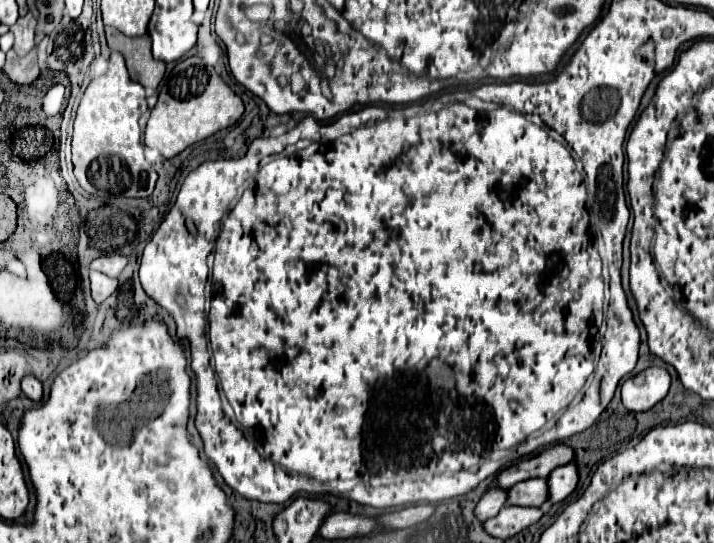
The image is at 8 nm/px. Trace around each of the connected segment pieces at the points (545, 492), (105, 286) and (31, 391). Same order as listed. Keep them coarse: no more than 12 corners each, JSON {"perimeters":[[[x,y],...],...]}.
{"perimeters":[[[545,478],[509,488],[509,504],[543,506],[549,500]],[[101,272],[91,276],[91,294],[97,304],[117,290],[119,282]],[[33,374],[23,376],[21,390],[31,400],[41,400],[41,382]]]}

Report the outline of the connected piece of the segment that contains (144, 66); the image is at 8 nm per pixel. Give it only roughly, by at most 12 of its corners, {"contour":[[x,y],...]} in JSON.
{"contour":[[105,28],[109,48],[125,56],[131,80],[157,88],[165,62],[151,56],[149,36]]}

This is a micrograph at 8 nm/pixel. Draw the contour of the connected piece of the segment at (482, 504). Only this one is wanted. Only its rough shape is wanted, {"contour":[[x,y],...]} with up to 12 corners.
{"contour":[[493,486],[479,500],[475,516],[485,522],[499,514],[507,490]]}

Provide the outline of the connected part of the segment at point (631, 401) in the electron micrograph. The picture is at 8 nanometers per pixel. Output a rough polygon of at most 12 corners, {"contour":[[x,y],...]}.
{"contour":[[651,366],[621,386],[623,406],[645,412],[667,396],[669,372]]}

